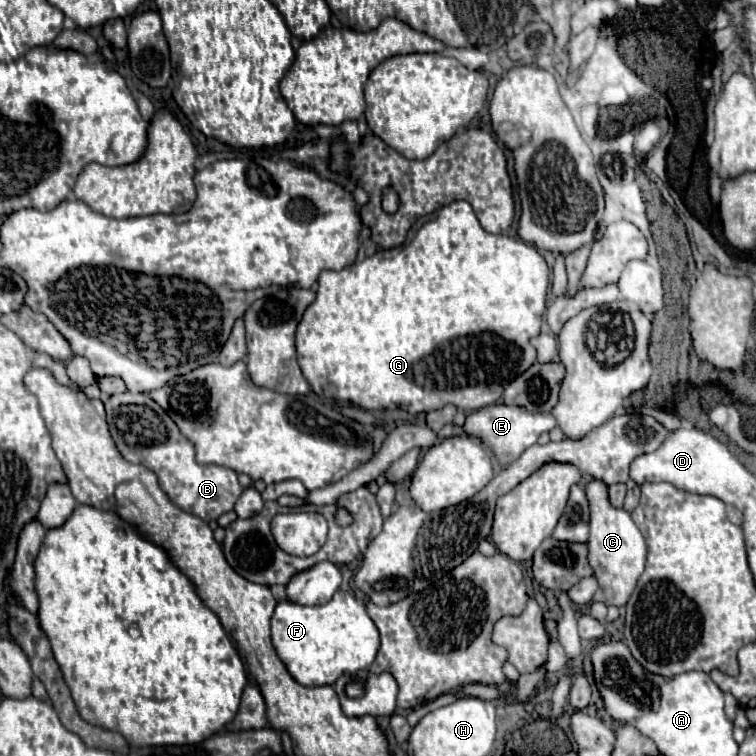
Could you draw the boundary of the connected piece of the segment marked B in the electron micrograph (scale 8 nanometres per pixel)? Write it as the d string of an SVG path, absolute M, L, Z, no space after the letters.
M123 392L113 394L105 402L105 410L109 432L123 458L151 468L159 476L159 482L167 496L181 510L191 512L205 522L217 520L221 514L233 510L235 500L243 492L241 484L237 482L237 474L223 466L197 464L193 444L179 432L175 422L157 402L153 402L145 394Z

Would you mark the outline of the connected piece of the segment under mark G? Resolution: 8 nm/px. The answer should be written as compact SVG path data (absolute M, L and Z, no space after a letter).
M465 200L451 202L435 212L435 218L419 228L415 238L409 244L375 252L361 262L353 262L351 266L335 272L323 270L319 276L319 288L315 302L305 310L303 320L297 328L297 360L303 376L311 384L311 390L317 396L333 398L339 402L351 402L365 410L385 410L385 408L401 408L407 406L411 414L439 410L447 404L453 404L465 412L479 410L483 406L495 404L501 400L501 394L509 382L513 382L519 374L523 374L535 362L535 348L531 346L531 338L539 336L541 320L545 312L545 298L549 286L549 268L545 258L523 240L515 240L505 234L489 234L481 228L473 208Z

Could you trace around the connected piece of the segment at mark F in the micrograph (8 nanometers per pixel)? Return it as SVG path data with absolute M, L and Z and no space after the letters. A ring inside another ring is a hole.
M335 592L335 596L321 606L299 606L287 600L281 600L271 618L271 642L277 650L277 656L287 666L289 674L303 686L325 686L335 684L343 674L355 674L363 668L369 668L379 650L379 630L369 618L365 604L359 602L351 592Z

